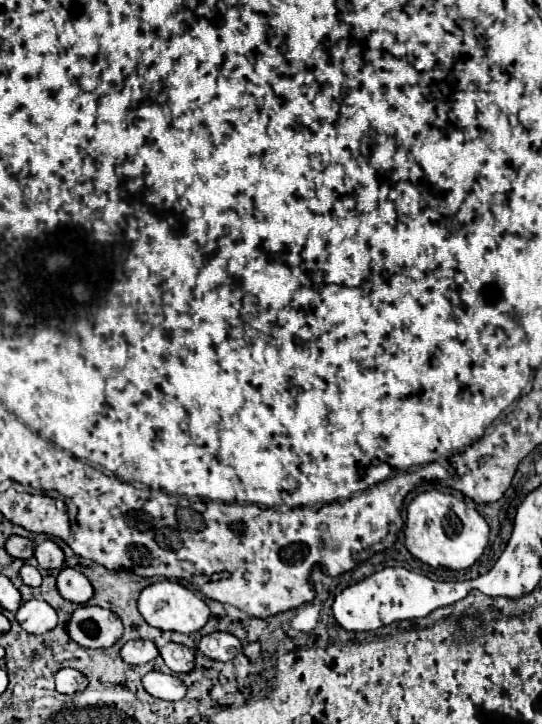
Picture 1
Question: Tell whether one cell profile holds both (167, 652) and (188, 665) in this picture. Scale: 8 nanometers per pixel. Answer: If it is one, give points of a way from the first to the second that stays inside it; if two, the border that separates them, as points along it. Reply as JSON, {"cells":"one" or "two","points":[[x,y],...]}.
{"cells":"one","points":[[172,662]]}

